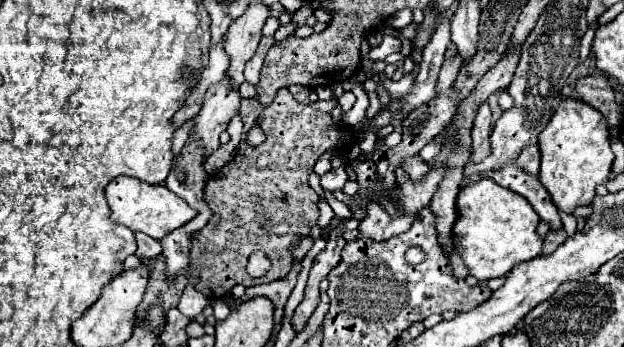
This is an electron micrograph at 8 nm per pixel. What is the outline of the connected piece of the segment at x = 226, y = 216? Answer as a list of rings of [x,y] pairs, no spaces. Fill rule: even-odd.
[[[280,89],[276,95],[276,101],[270,107],[260,107],[256,99],[242,99],[240,105],[240,117],[244,123],[244,133],[252,129],[256,123],[266,133],[266,141],[258,147],[250,147],[246,143],[240,143],[234,159],[226,163],[216,175],[208,177],[204,185],[204,201],[212,211],[210,221],[192,235],[192,241],[196,245],[190,247],[190,269],[200,269],[202,281],[196,285],[196,291],[206,295],[208,299],[220,299],[230,297],[230,291],[234,285],[260,285],[260,283],[272,283],[278,279],[284,279],[292,267],[292,243],[300,241],[302,237],[310,235],[310,229],[316,225],[318,219],[318,195],[308,185],[308,175],[312,173],[314,163],[320,159],[324,151],[328,151],[332,145],[340,145],[340,149],[348,147],[352,143],[352,133],[346,129],[344,143],[340,143],[340,137],[344,135],[342,129],[328,129],[332,125],[332,117],[328,113],[322,113],[318,109],[312,109],[310,105],[298,103],[288,89]],[[252,251],[264,251],[268,253],[272,261],[272,269],[262,277],[254,279],[246,273],[246,263]]]

